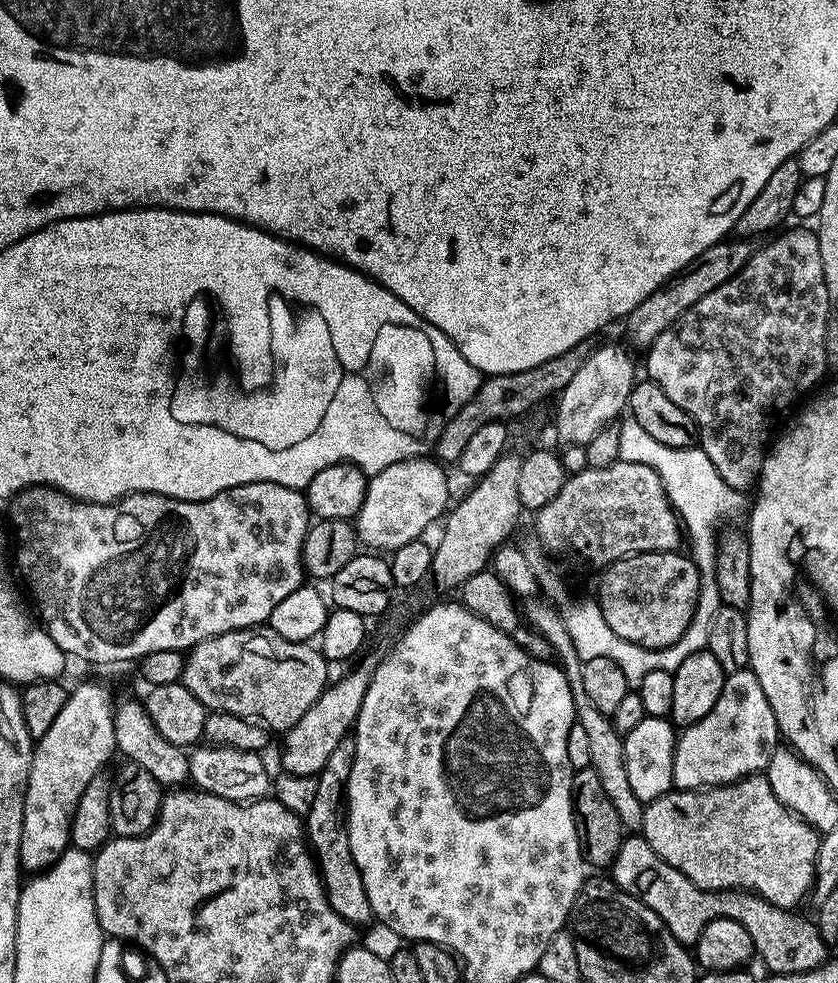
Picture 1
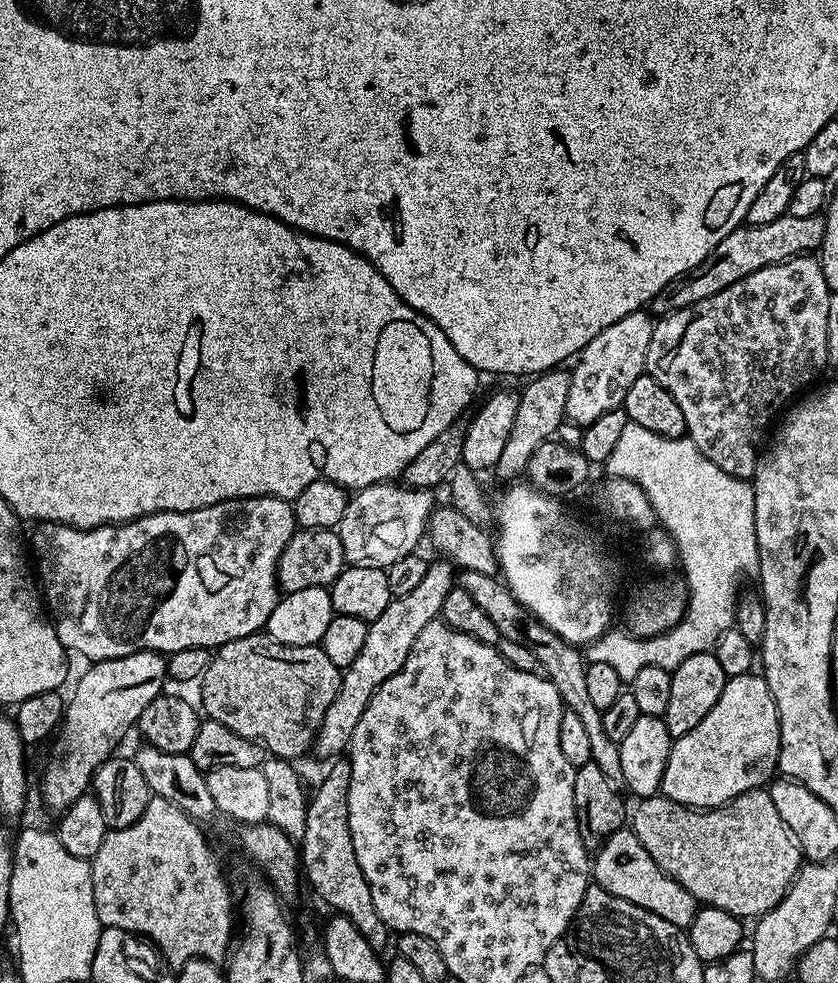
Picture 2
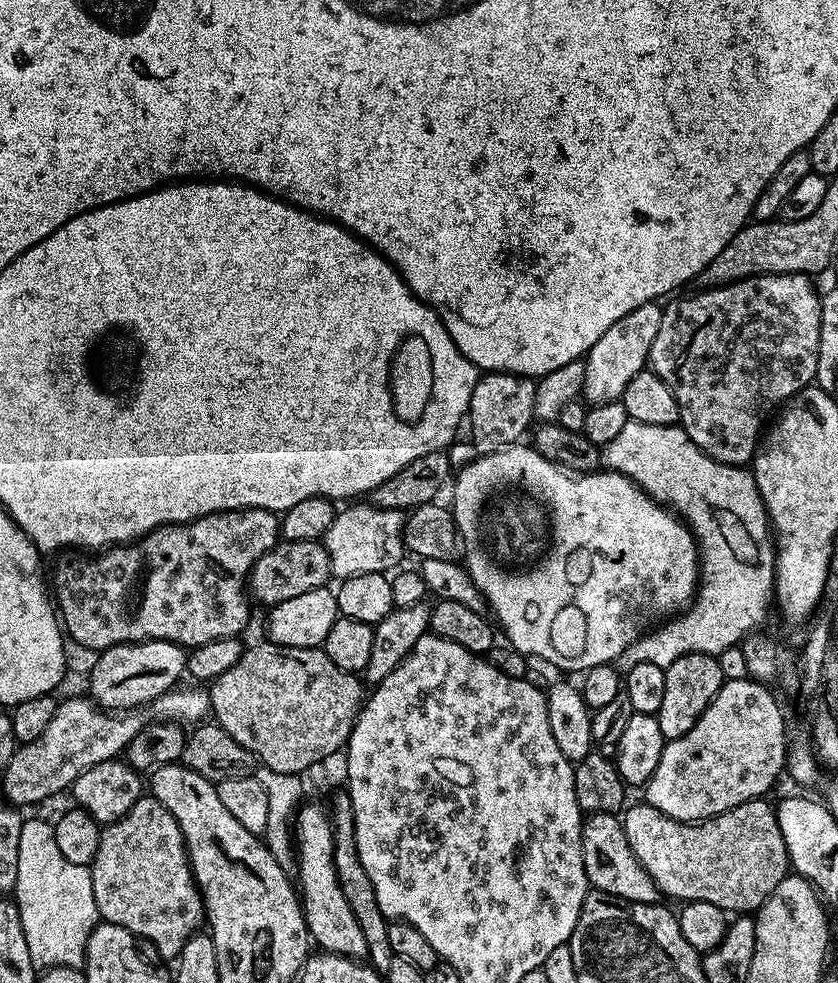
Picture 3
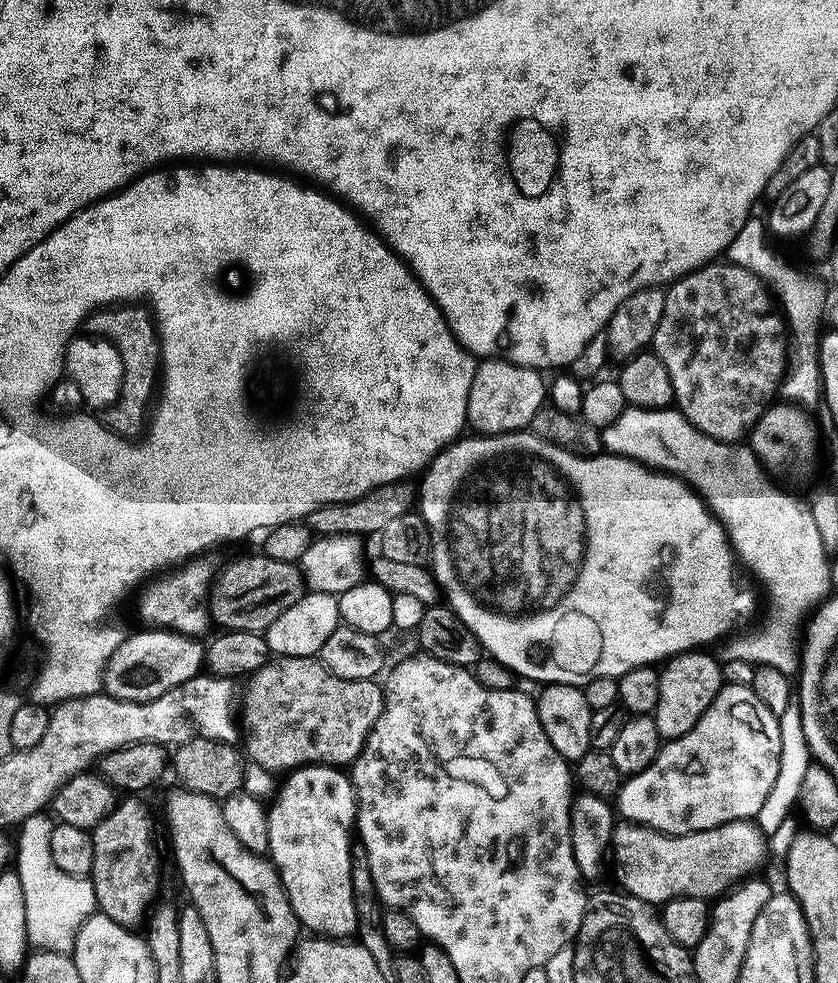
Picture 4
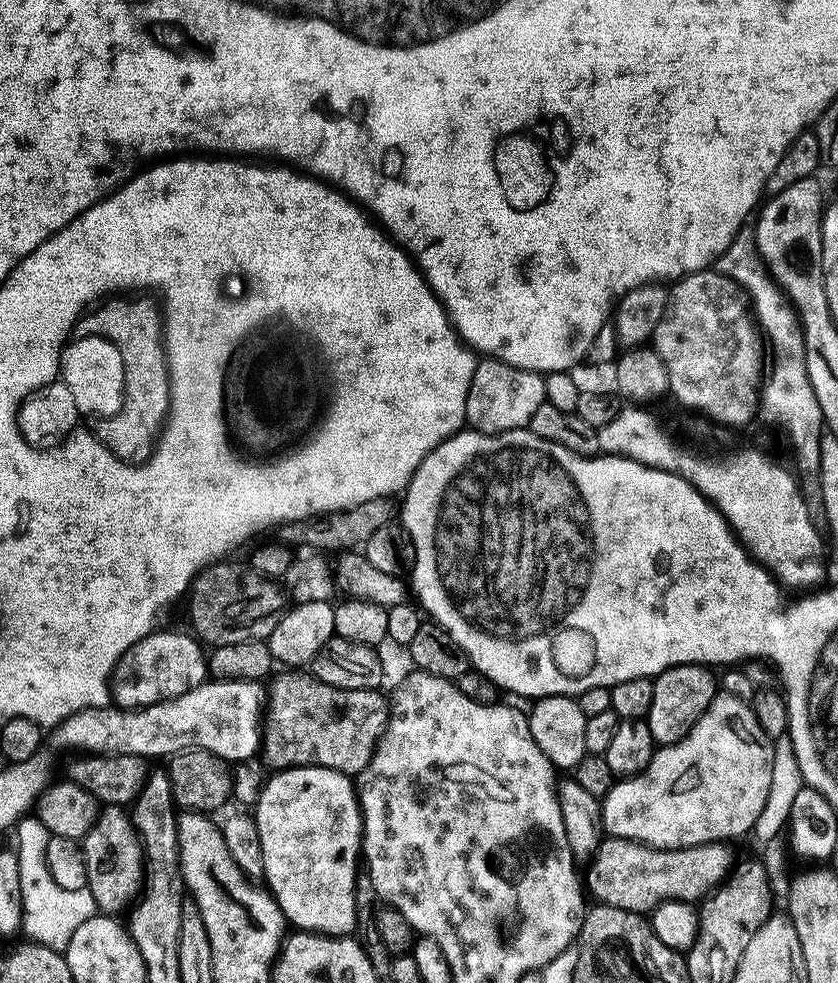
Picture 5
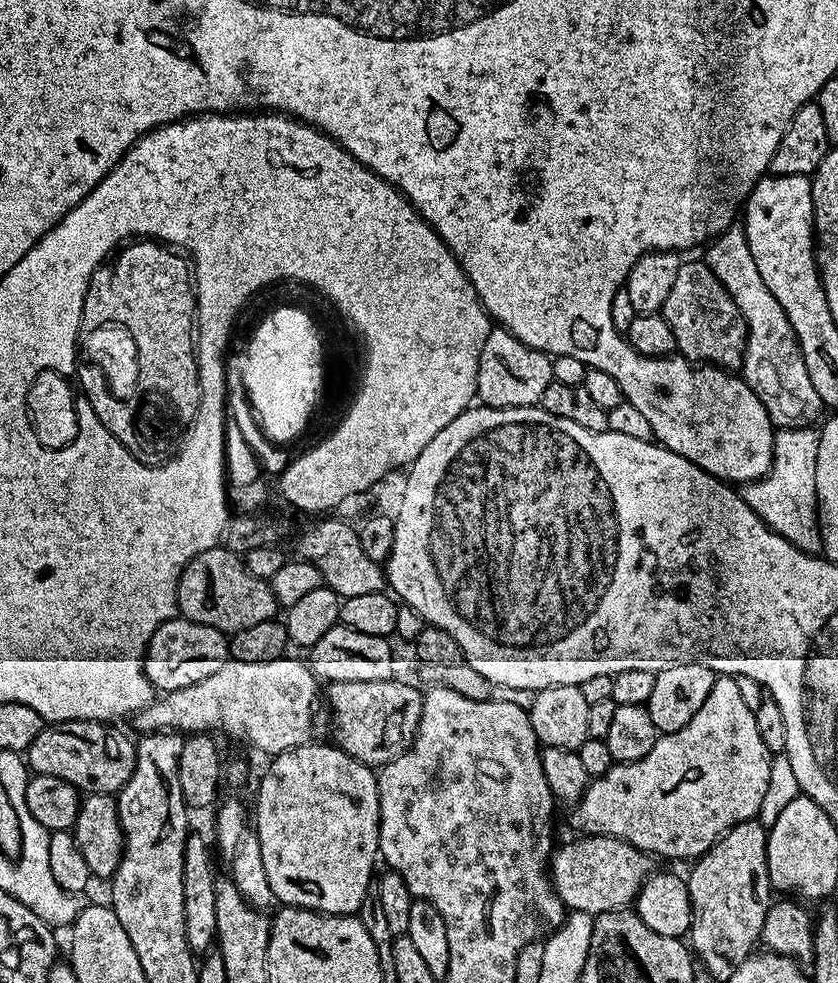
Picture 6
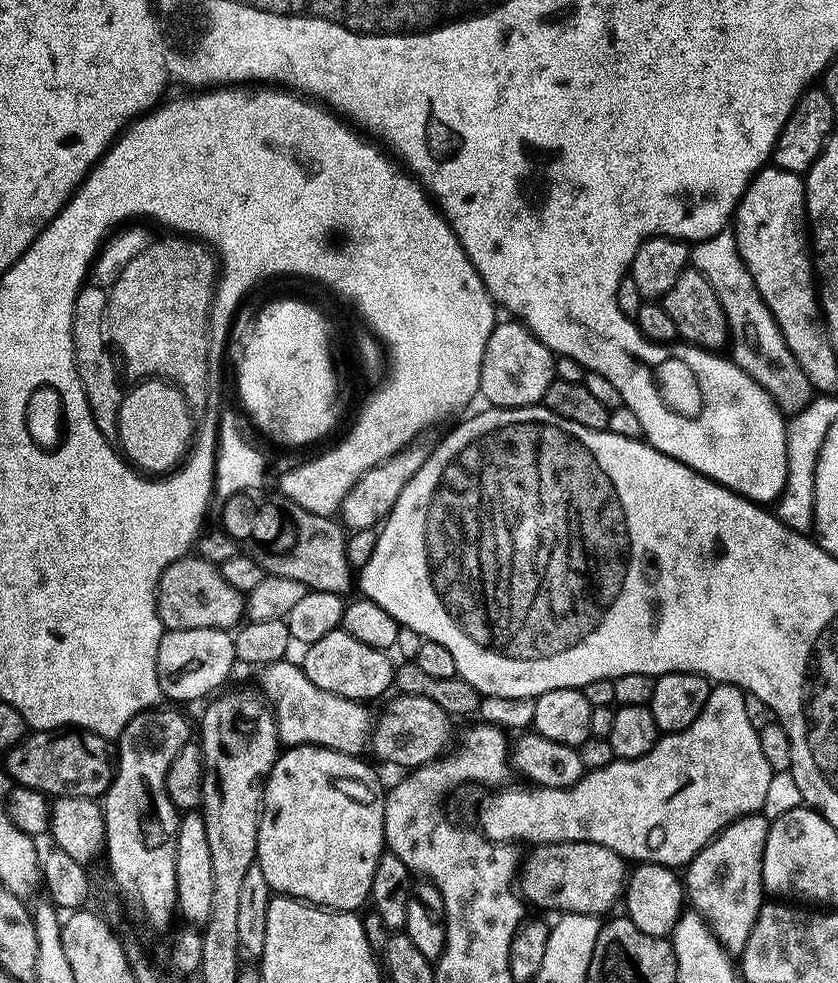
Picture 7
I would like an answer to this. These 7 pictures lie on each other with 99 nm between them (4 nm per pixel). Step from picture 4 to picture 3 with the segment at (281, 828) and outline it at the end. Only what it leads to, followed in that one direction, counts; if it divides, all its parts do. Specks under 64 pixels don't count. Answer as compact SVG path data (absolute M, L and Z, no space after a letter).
M308 802L299 809L294 819L294 845L298 870L298 895L304 905L304 921L309 937L317 949L333 952L336 956L367 957L367 944L362 927L346 902L342 886L335 872L335 842L332 821L327 807L320 802Z

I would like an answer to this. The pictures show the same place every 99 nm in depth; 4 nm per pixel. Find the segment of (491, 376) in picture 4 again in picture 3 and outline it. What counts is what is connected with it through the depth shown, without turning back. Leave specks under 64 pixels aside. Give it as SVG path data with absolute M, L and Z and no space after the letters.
M488 372L477 379L474 386L474 394L468 403L468 414L466 417L467 427L472 427L472 444L477 453L497 452L500 448L506 448L509 444L517 443L520 436L528 427L534 424L532 411L534 410L534 394L536 385L527 376L517 376L515 372Z

